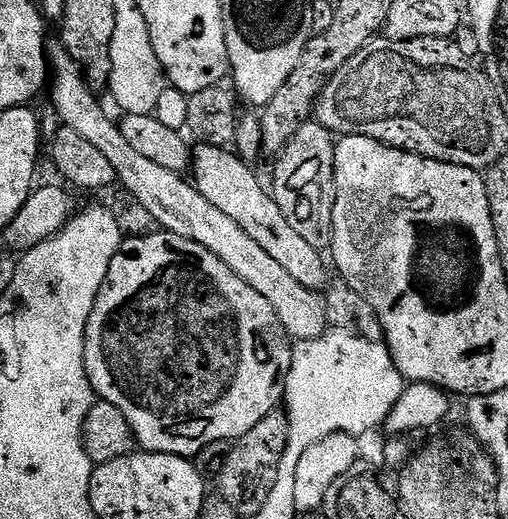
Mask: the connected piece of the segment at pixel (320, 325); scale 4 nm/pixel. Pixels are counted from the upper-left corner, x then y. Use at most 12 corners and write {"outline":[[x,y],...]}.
{"outline":[[49,43],[60,124],[114,166],[163,231],[222,258],[293,341],[329,331],[324,298],[191,179],[126,142],[63,43]]}

